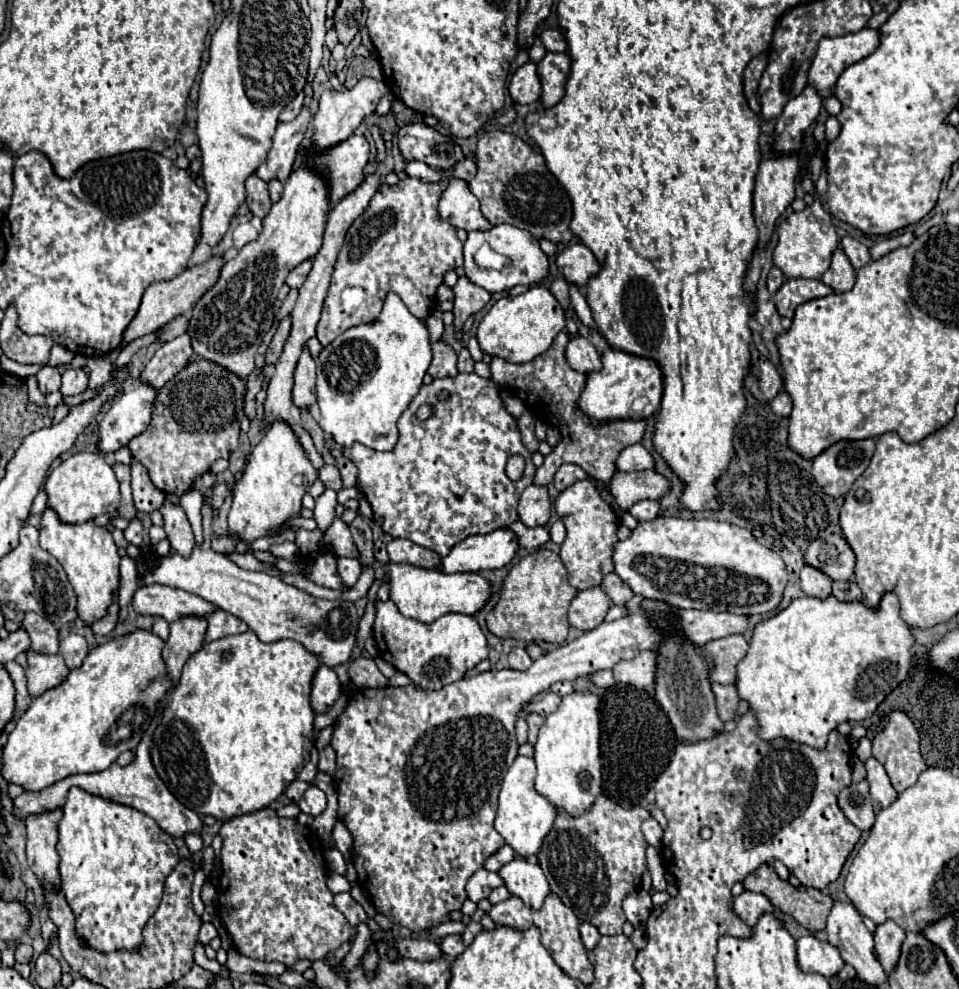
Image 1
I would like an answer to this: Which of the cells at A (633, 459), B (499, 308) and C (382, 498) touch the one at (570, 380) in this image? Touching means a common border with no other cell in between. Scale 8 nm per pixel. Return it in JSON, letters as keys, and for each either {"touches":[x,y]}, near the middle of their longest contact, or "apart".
{"A":{"touches":[621,450]},"B":{"touches":[531,359]},"C":{"touches":[495,383]}}

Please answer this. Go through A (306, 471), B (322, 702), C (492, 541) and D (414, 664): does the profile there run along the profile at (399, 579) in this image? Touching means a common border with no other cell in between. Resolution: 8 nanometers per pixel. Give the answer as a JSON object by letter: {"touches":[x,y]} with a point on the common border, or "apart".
{"A":"apart","B":"apart","C":{"touches":[458,572]},"D":{"touches":[422,620]}}

